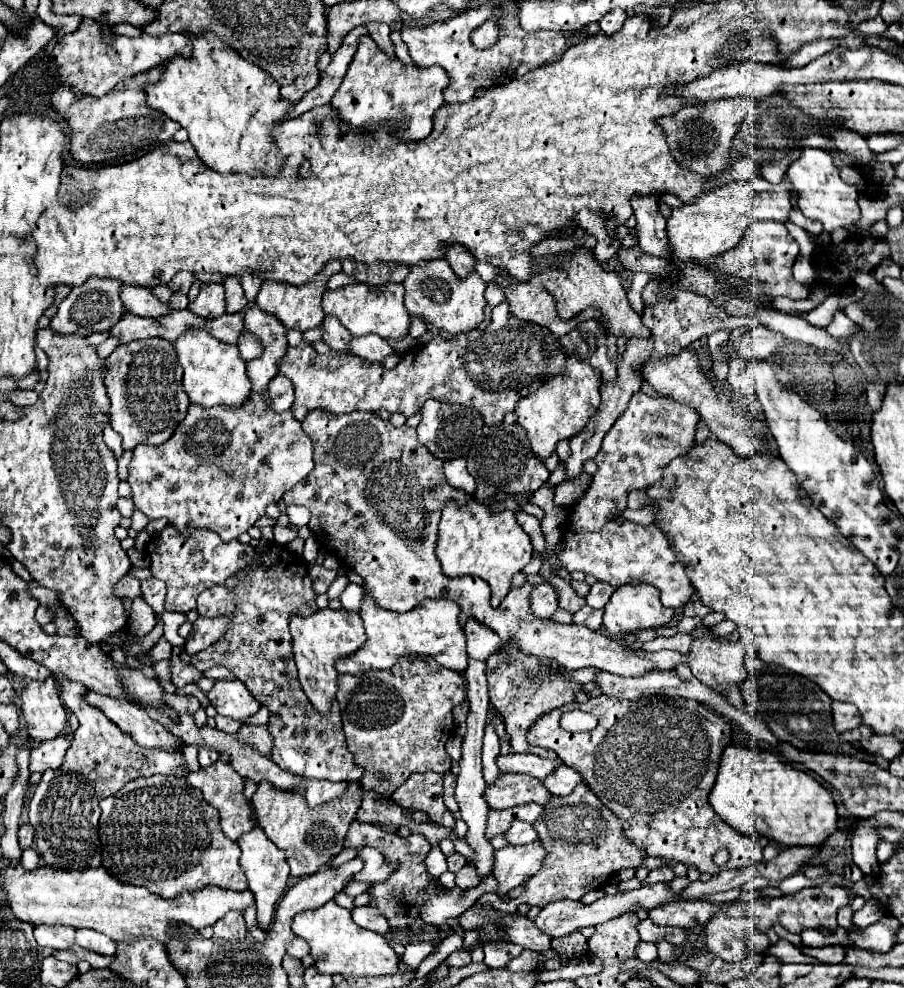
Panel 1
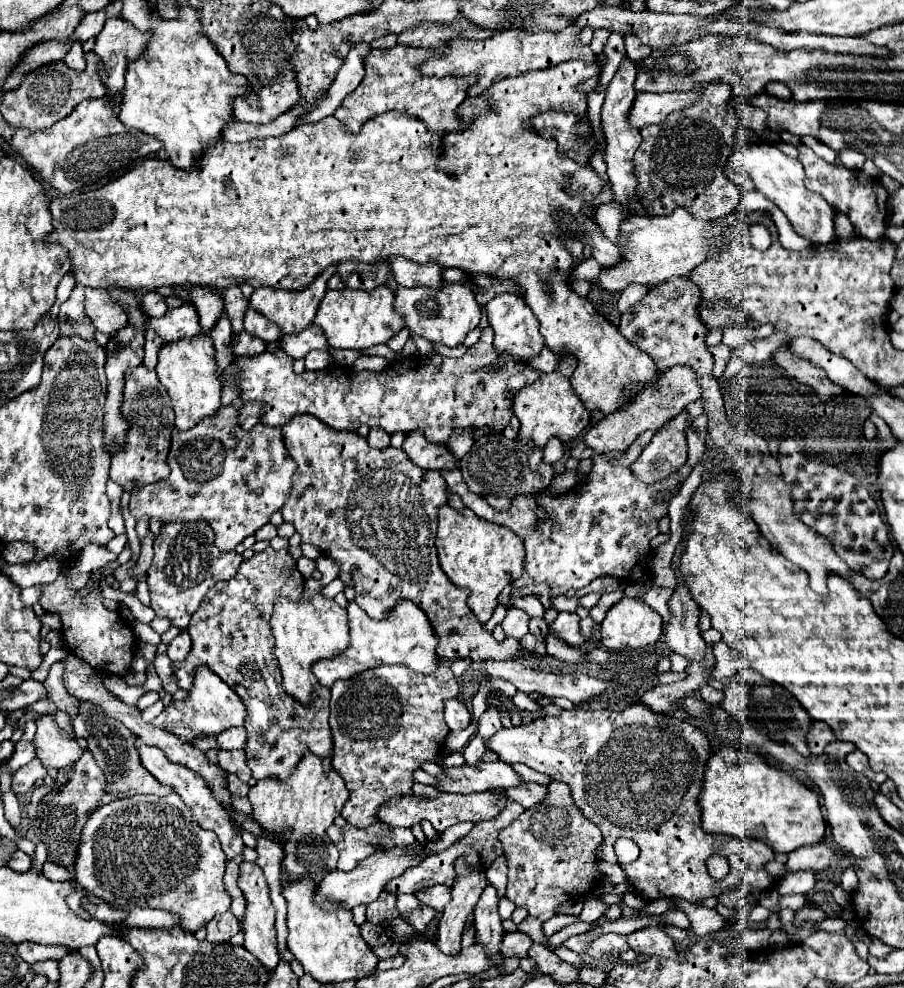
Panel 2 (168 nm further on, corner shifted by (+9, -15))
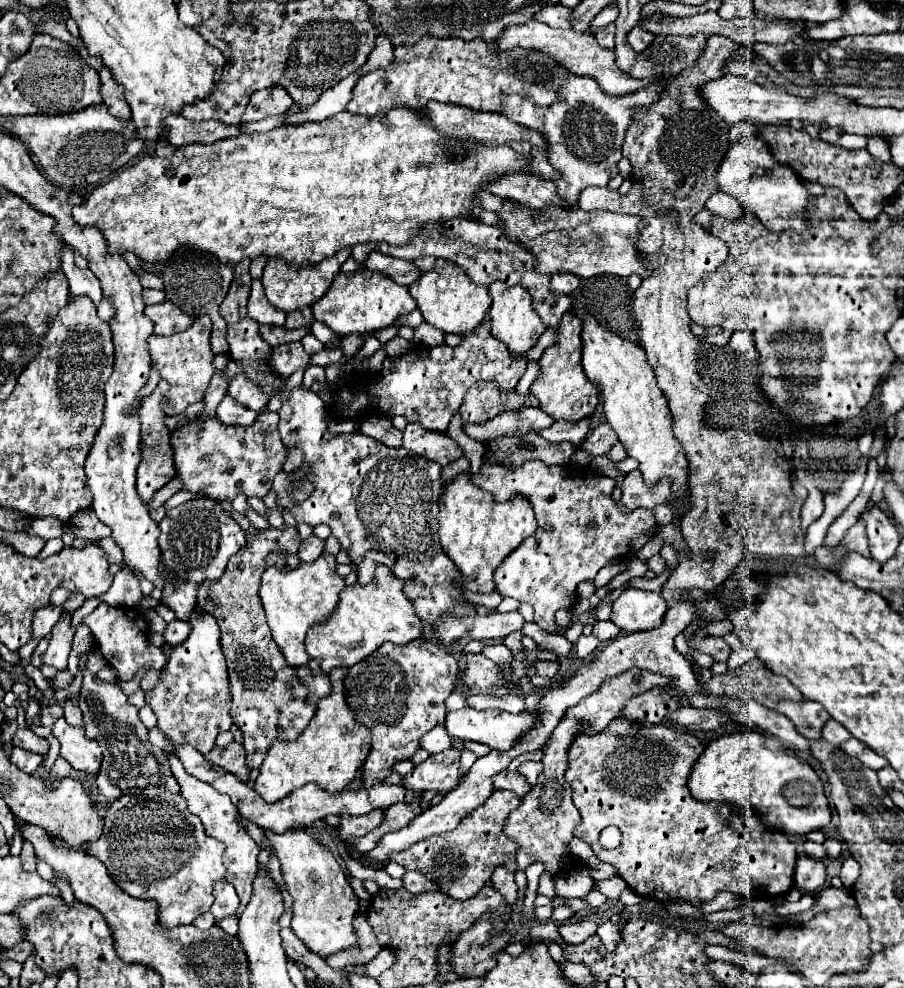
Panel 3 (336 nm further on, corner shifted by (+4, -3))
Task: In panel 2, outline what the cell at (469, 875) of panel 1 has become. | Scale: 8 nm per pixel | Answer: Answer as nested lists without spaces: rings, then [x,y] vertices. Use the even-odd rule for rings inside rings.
[[[434,885],[434,887],[428,887],[424,891],[418,891],[416,897],[420,903],[424,903],[436,911],[444,911],[444,907],[452,899],[452,889],[444,887],[444,885]]]

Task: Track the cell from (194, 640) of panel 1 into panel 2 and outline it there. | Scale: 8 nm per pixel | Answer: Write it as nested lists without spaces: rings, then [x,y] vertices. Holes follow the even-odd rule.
[[[180,633],[170,645],[168,645],[168,657],[170,661],[184,661],[192,649],[192,639],[188,633]]]

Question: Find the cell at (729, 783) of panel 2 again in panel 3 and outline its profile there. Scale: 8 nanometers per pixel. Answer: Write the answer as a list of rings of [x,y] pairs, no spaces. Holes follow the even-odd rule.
[[[755,729],[751,731],[735,731],[727,733],[715,741],[711,741],[705,751],[695,761],[687,787],[691,795],[699,801],[711,803],[711,801],[725,801],[733,805],[747,805],[755,809],[765,823],[771,827],[777,827],[785,833],[793,835],[807,835],[809,831],[823,829],[831,821],[831,807],[823,791],[823,783],[817,777],[817,773],[811,769],[809,763],[805,763],[801,757],[785,749],[777,737],[767,737]]]

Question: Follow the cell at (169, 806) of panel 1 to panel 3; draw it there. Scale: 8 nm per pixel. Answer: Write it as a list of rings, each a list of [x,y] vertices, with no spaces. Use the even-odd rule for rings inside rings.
[[[181,795],[117,799],[105,813],[103,837],[85,847],[105,863],[111,879],[125,893],[159,903],[159,925],[165,929],[191,925],[197,915],[207,913],[213,905],[211,883],[225,877],[221,859],[225,847],[205,835],[201,821],[189,813]]]

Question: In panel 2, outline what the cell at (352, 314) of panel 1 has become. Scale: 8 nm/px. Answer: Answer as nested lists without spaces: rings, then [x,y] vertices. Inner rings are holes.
[[[386,285],[376,287],[374,291],[362,289],[342,289],[326,291],[324,299],[318,305],[314,323],[324,331],[328,345],[334,349],[370,349],[380,343],[388,343],[392,335],[404,329],[404,321],[396,315],[392,307],[394,291]]]

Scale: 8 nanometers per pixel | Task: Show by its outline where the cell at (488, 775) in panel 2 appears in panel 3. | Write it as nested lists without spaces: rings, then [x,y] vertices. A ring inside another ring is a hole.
[[[451,747],[441,753],[429,755],[427,761],[423,761],[421,765],[415,765],[415,769],[407,773],[399,785],[409,791],[435,789],[435,791],[447,793],[461,779],[463,775],[459,773],[459,749]]]

